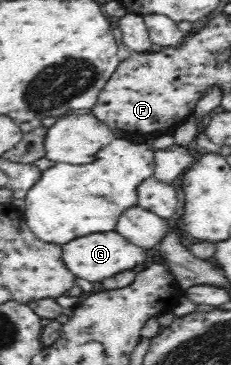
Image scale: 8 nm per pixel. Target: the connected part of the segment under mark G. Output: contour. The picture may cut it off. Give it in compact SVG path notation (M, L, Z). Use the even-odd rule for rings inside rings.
M110 231L109 233L92 233L87 237L79 237L75 241L68 241L67 245L63 245L63 261L67 265L67 269L85 279L85 281L103 281L107 277L113 277L115 273L119 271L125 271L125 269L135 269L137 265L145 263L147 255L141 247L133 245L130 241L127 241L125 237L121 237L121 234Z

